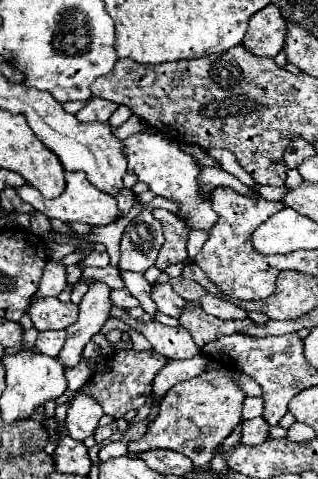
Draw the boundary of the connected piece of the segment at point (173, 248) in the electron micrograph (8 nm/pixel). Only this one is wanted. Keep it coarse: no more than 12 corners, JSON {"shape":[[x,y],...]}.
{"shape":[[168,210],[152,216],[164,226],[156,268],[186,262],[188,236],[184,224]]}

